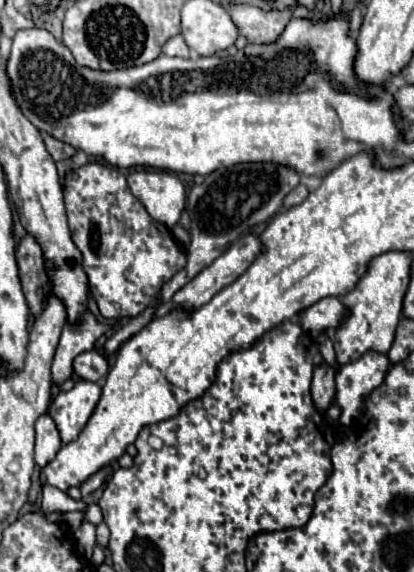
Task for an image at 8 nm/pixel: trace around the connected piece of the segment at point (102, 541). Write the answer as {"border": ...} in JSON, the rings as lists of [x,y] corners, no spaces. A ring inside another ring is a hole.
{"border":[[[100,523],[100,525],[96,527],[96,539],[98,539],[98,545],[104,549],[104,553],[106,553],[106,555],[110,555],[110,549],[108,549],[110,531],[108,531],[108,527],[106,527],[104,523]]]}

